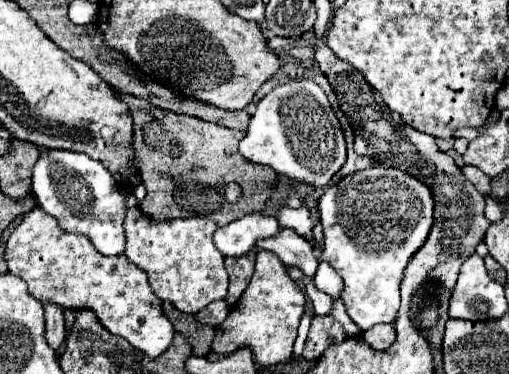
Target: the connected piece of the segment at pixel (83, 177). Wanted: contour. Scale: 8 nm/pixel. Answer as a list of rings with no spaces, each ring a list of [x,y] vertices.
[[[47,150],[41,152],[33,168],[33,194],[39,206],[57,218],[59,226],[69,232],[85,234],[95,248],[105,256],[117,256],[125,250],[125,198],[117,182],[105,166],[91,160],[87,154],[69,150]]]

